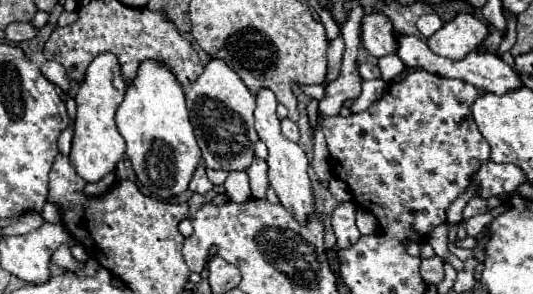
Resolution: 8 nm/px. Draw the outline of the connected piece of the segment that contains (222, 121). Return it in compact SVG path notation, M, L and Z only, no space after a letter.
M210 59L204 65L204 73L194 83L190 83L184 93L190 111L190 123L202 149L206 167L226 171L248 169L254 157L254 143L258 141L254 131L256 99L238 73L228 67L224 59Z

